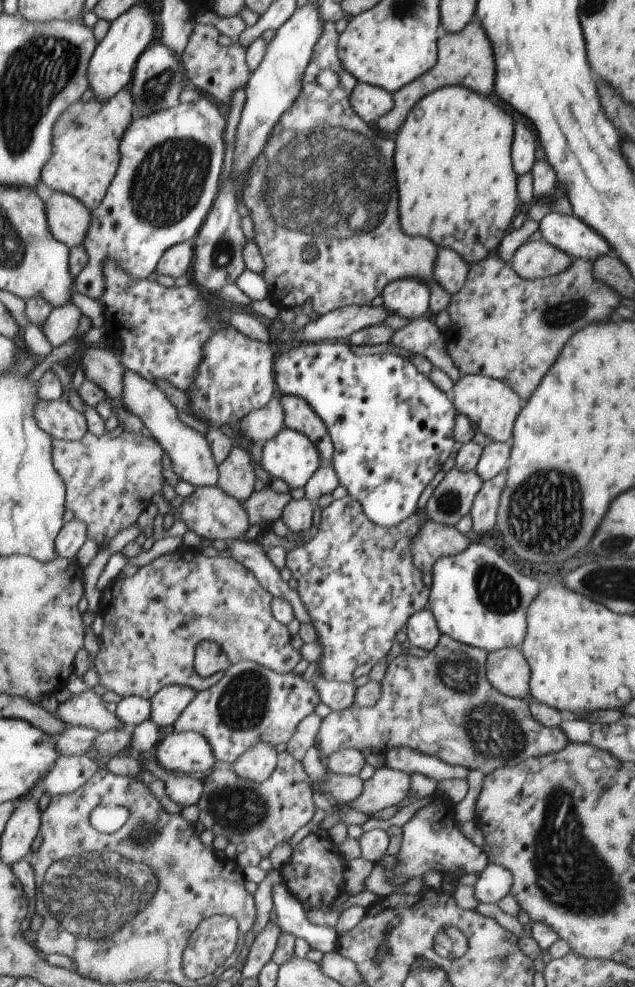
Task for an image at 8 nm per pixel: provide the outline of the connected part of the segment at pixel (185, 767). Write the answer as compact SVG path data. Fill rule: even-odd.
M173 733L158 742L157 747L156 761L166 771L203 777L214 770L214 750L199 733Z

